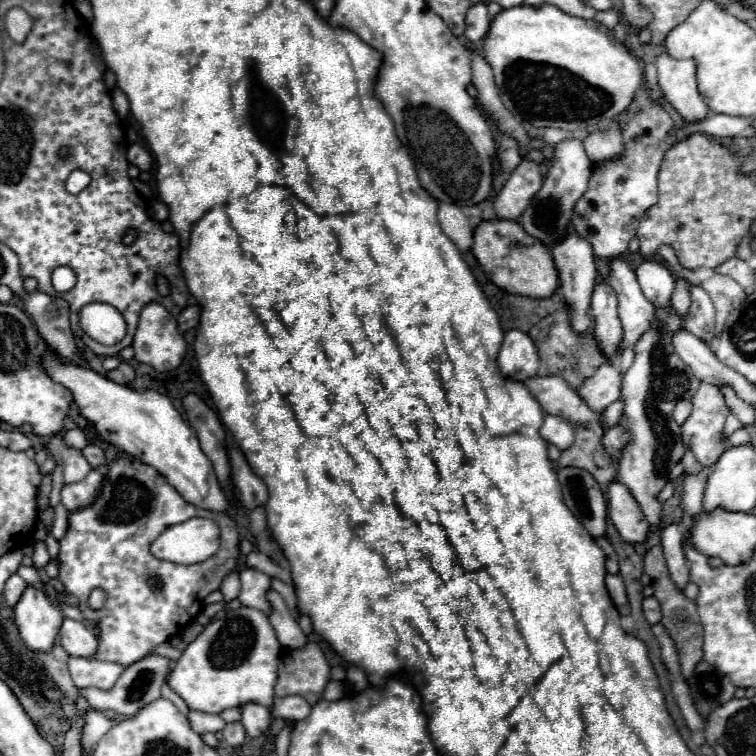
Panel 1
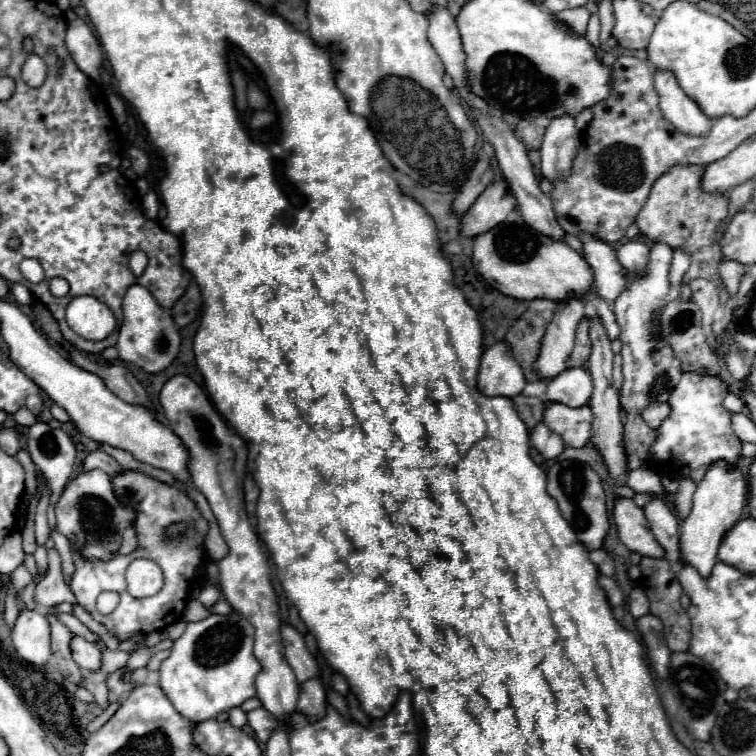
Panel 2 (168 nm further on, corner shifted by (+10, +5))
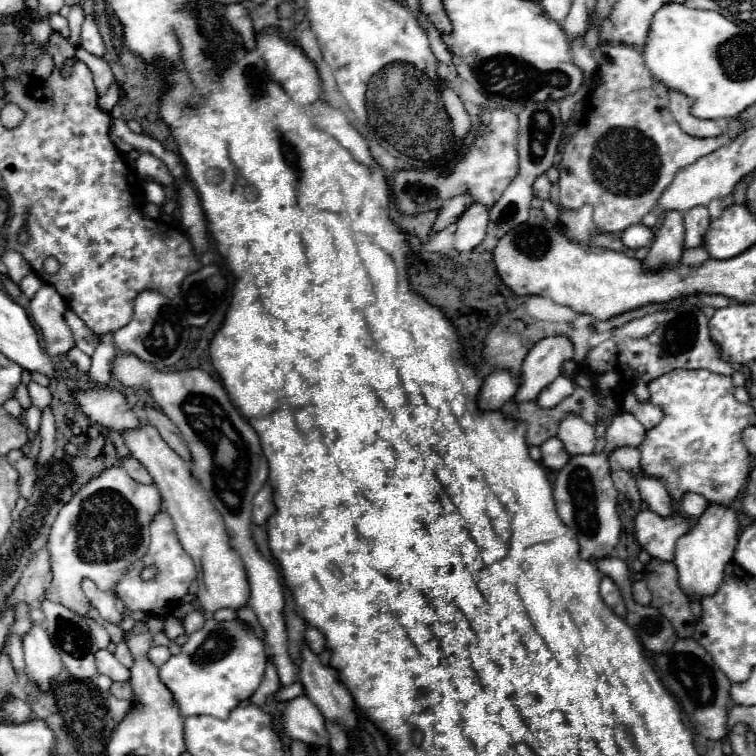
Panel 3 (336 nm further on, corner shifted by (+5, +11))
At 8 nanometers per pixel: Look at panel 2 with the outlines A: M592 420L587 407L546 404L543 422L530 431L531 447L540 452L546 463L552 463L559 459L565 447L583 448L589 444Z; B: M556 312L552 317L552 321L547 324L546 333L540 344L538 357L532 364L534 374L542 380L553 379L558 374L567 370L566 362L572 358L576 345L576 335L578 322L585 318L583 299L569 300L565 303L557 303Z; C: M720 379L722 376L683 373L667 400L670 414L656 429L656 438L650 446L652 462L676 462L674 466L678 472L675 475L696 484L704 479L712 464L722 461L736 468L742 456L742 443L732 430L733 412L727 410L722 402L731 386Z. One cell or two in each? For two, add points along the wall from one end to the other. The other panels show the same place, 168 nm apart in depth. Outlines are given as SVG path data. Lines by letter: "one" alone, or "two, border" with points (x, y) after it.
A: two, border (543, 420), (559, 436), (565, 446)
B: one
C: one

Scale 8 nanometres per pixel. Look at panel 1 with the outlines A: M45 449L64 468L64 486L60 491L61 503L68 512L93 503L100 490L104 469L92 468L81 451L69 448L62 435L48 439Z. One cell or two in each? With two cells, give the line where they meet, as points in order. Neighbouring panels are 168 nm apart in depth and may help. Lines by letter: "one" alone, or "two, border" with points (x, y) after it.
A: two, border (93, 468), (81, 479), (65, 483)

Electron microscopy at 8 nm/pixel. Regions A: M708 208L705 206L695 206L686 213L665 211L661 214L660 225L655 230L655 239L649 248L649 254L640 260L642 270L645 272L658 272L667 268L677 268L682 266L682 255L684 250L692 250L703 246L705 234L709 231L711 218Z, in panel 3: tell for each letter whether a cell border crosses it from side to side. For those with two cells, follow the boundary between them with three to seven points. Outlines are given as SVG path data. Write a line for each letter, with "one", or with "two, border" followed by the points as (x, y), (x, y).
A: two, border (683, 214), (682, 247), (684, 249)

